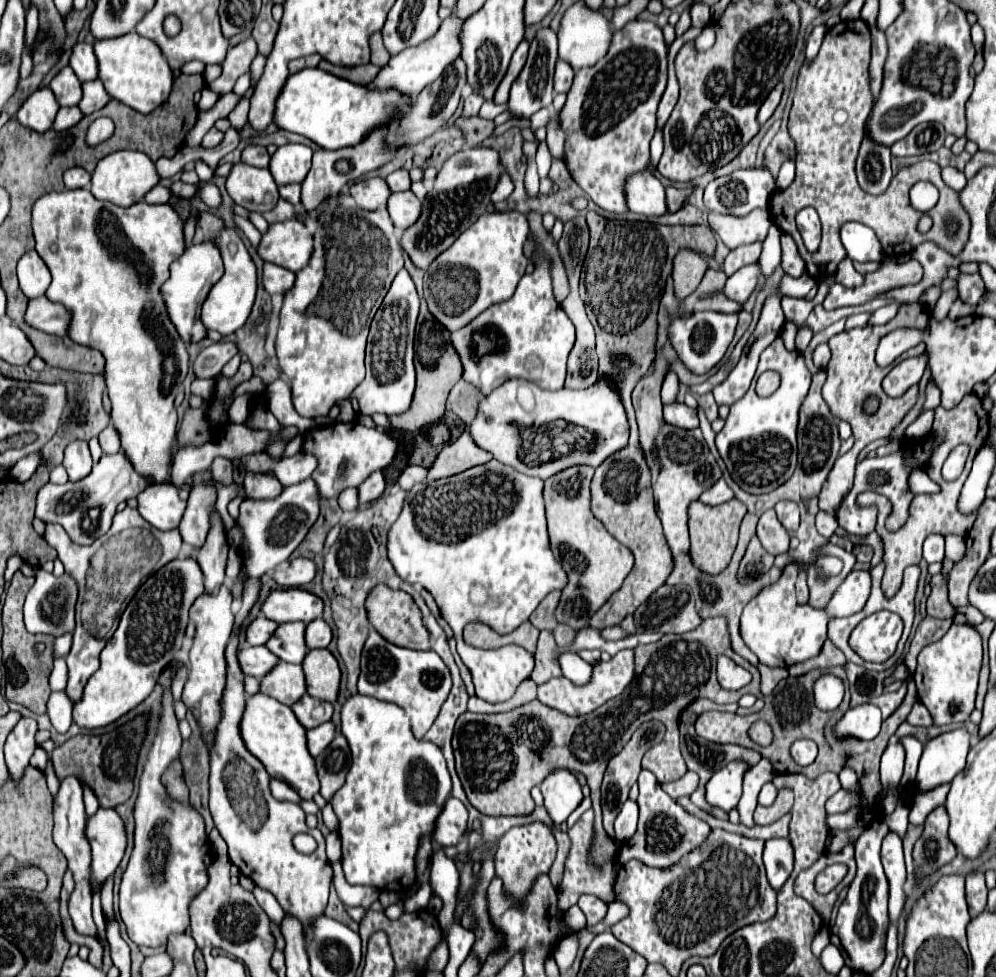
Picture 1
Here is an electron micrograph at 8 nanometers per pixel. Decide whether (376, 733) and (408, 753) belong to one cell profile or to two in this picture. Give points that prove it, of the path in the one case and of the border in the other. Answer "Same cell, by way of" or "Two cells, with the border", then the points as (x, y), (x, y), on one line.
Same cell, by way of (392, 743)

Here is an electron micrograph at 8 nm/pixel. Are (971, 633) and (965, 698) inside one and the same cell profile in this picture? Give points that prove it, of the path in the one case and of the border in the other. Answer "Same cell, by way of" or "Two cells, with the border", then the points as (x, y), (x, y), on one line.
Same cell, by way of (965, 666)

